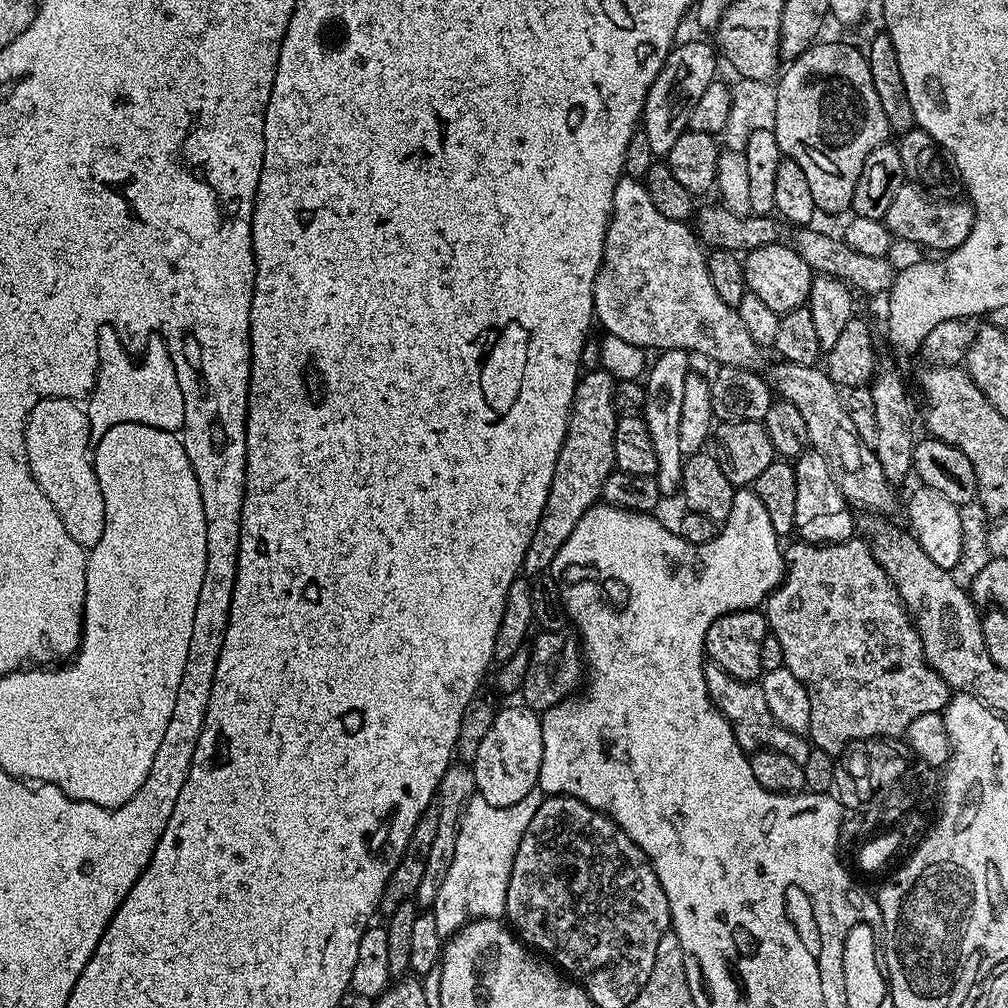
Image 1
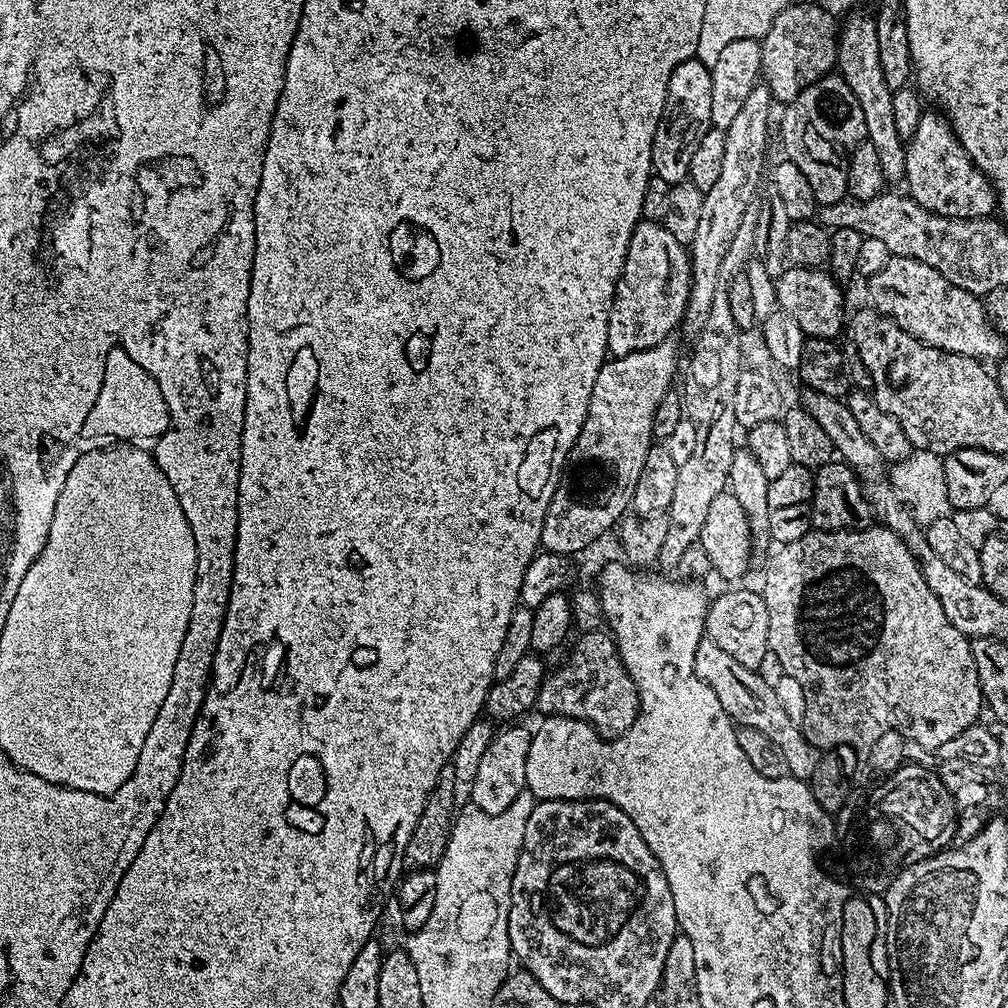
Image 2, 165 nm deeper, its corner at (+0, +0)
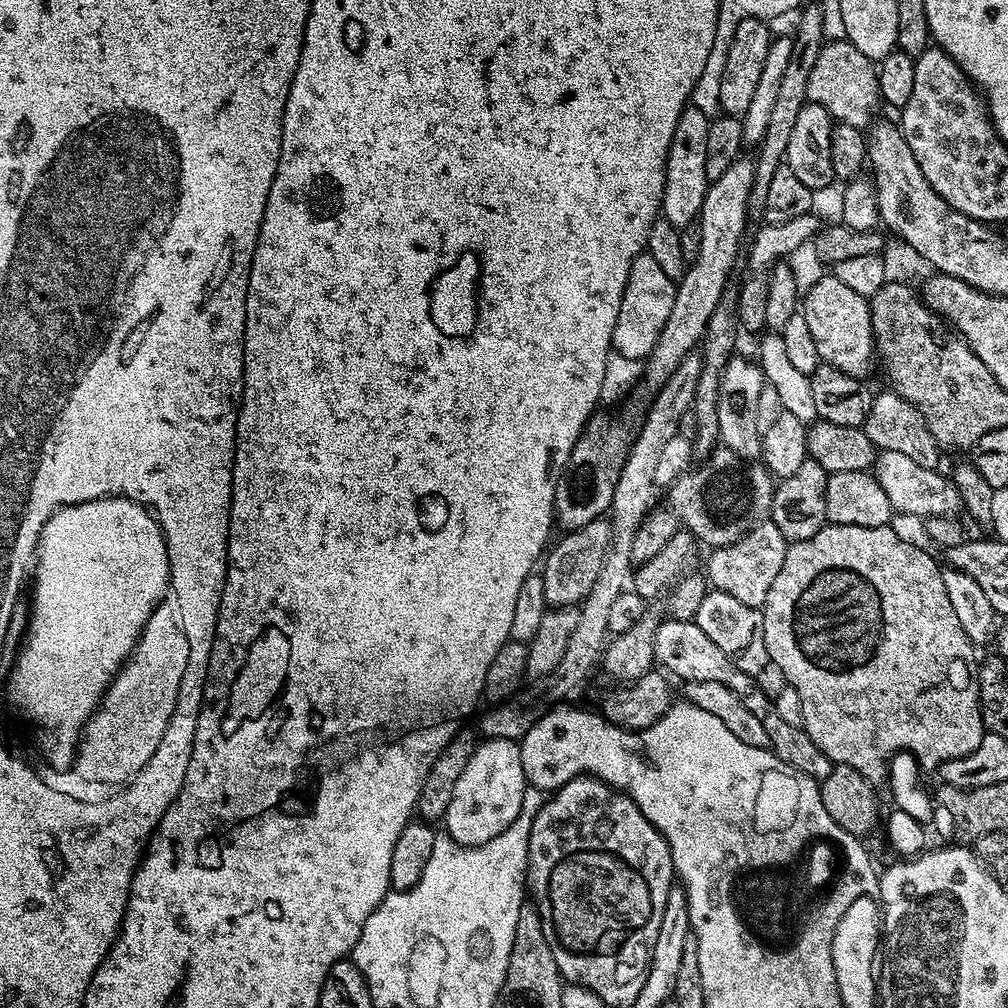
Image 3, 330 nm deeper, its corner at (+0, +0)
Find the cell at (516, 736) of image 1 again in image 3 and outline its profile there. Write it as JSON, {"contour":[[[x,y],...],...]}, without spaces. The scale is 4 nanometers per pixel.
{"contour":[[[485,739],[477,743],[474,758],[466,762],[466,770],[462,770],[458,777],[454,798],[450,798],[450,806],[442,821],[443,827],[448,827],[445,828],[447,835],[465,848],[478,848],[490,842],[490,838],[502,834],[502,830],[518,818],[525,787],[522,754],[517,741]]]}

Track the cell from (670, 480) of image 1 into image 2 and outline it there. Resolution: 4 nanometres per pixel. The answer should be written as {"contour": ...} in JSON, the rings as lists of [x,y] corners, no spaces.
{"contour":[[[757,82],[750,95],[746,97],[745,104],[741,107],[740,113],[730,122],[730,126],[724,129],[726,138],[726,150],[722,157],[722,171],[719,177],[714,181],[714,186],[704,193],[702,202],[702,215],[698,217],[698,230],[694,230],[694,238],[690,245],[690,263],[692,266],[692,289],[688,295],[688,305],[684,308],[684,318],[682,321],[682,332],[684,330],[688,338],[695,338],[700,333],[702,326],[706,322],[706,314],[710,314],[710,302],[714,300],[714,290],[718,284],[718,270],[720,270],[722,258],[726,255],[726,250],[730,248],[730,242],[733,241],[734,233],[741,225],[742,214],[746,213],[746,208],[753,204],[756,192],[756,186],[760,182],[760,174],[765,173],[764,154],[768,150],[768,119],[772,116],[772,107],[774,101],[772,91],[767,84]]]}

